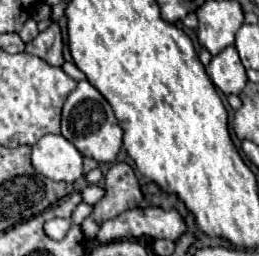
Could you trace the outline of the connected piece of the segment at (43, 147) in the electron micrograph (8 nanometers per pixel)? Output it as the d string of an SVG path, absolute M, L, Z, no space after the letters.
M43 135L33 145L33 167L53 179L73 183L83 177L83 155L63 135Z

